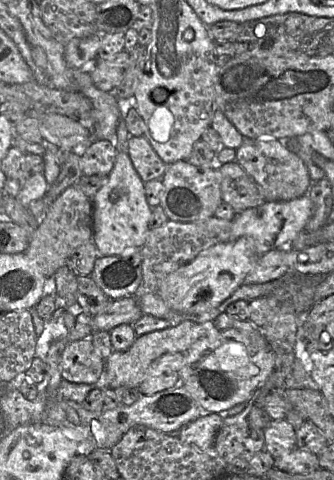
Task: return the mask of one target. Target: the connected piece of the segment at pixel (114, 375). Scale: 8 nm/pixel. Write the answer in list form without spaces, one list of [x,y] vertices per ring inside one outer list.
[[[225,312],[220,313],[213,321],[194,322],[185,320],[163,330],[153,331],[136,337],[126,351],[113,351],[106,359],[102,377],[96,383],[98,389],[115,389],[117,387],[138,388],[144,379],[149,366],[161,355],[168,352],[186,352],[192,343],[200,338],[219,338],[221,330],[237,329],[239,331],[260,331],[248,319],[238,319]]]

